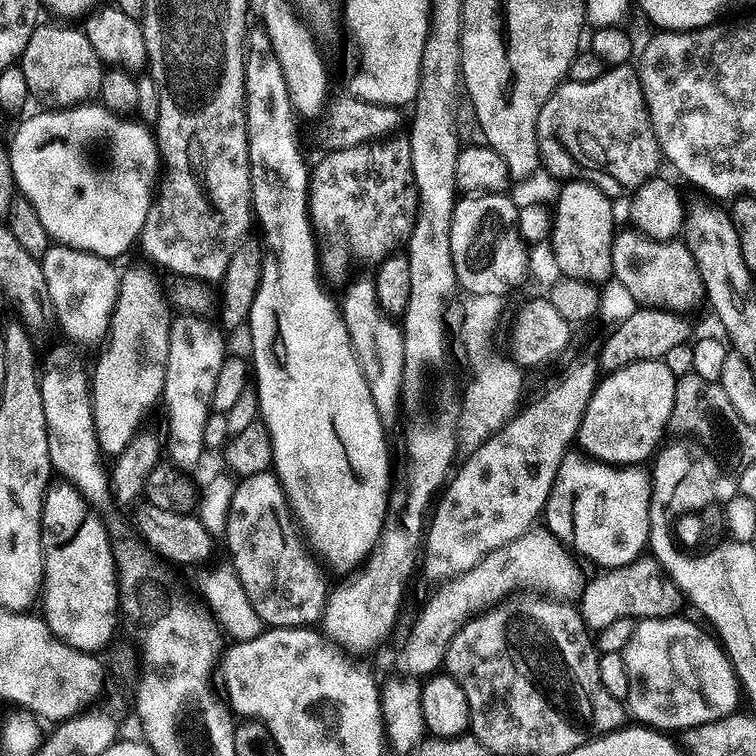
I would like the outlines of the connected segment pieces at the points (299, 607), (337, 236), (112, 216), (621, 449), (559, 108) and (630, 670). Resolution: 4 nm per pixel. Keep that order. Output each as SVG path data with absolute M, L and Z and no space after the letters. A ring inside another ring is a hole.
M275 471L243 477L233 490L222 540L228 543L228 556L232 559L230 567L241 580L242 589L254 598L263 623L273 628L302 628L315 625L323 617L330 586L314 569L308 568L305 572L300 569L308 564L307 551L288 556L292 540L280 517L287 508L288 500ZM295 564L300 568L294 569L288 576L288 568Z
M389 135L387 138L377 138L365 144L357 144L355 148L346 148L337 152L328 152L317 162L316 168L311 169L307 189L307 219L312 222L312 230L318 245L319 255L322 257L322 268L332 276L344 276L348 272L348 263L357 260L360 264L372 264L379 266L388 256L397 250L403 249L408 243L412 227L416 221L416 210L418 207L418 193L416 190L416 174L412 169L412 142L407 135Z
M99 102L77 104L74 108L40 110L37 116L22 121L12 136L12 145L8 148L8 164L12 167L10 176L19 195L28 199L30 206L34 206L34 210L38 210L38 219L42 222L42 226L46 226L49 237L55 243L64 244L67 248L77 248L83 252L92 252L96 256L105 258L117 258L116 256L122 255L135 242L136 235L143 230L144 223L148 220L148 211L153 211L154 208L154 185L162 168L160 149L156 147L155 135L143 123L132 118L119 118Z
M663 359L636 360L616 372L609 372L593 387L592 397L588 408L581 418L578 433L578 443L587 455L601 464L615 464L617 466L636 466L653 455L661 447L660 439L666 436L668 419L674 406L674 390L677 376L672 373L670 366L664 364Z
M618 64L594 78L594 82L568 80L559 84L540 107L536 147L543 171L557 176L560 182L584 174L588 164L597 164L627 190L635 189L642 177L655 177L662 165L662 153L652 123L648 121L639 71L628 64ZM640 140L644 140L644 157L639 164L632 156L639 154Z
M683 615L662 617L660 619L641 619L635 625L630 638L624 647L626 674L630 674L630 690L626 708L637 716L639 723L657 730L680 728L687 730L697 724L711 724L713 720L721 720L724 716L733 715L737 711L736 703L742 700L742 689L736 678L736 671L728 662L723 647L711 635L707 636L692 620L683 620Z

